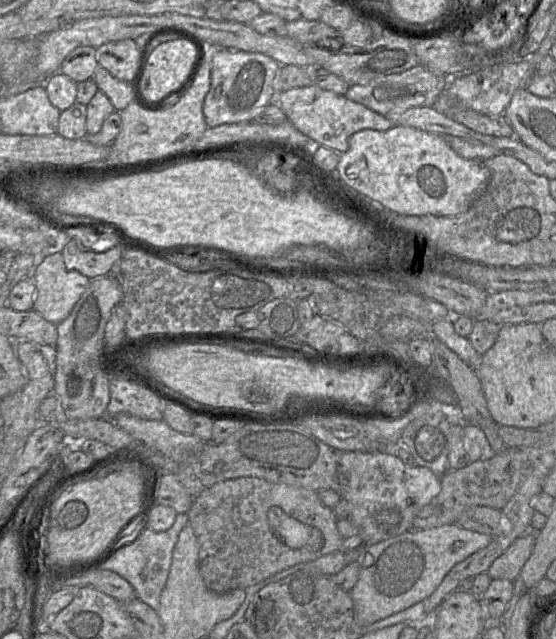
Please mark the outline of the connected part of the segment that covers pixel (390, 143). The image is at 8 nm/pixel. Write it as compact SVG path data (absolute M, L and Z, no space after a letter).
M393 126L386 131L363 129L351 135L347 151L340 154L334 176L354 195L365 195L379 202L384 209L402 215L455 216L467 211L485 189L490 172L484 167L483 161L459 156L439 134L412 127Z

